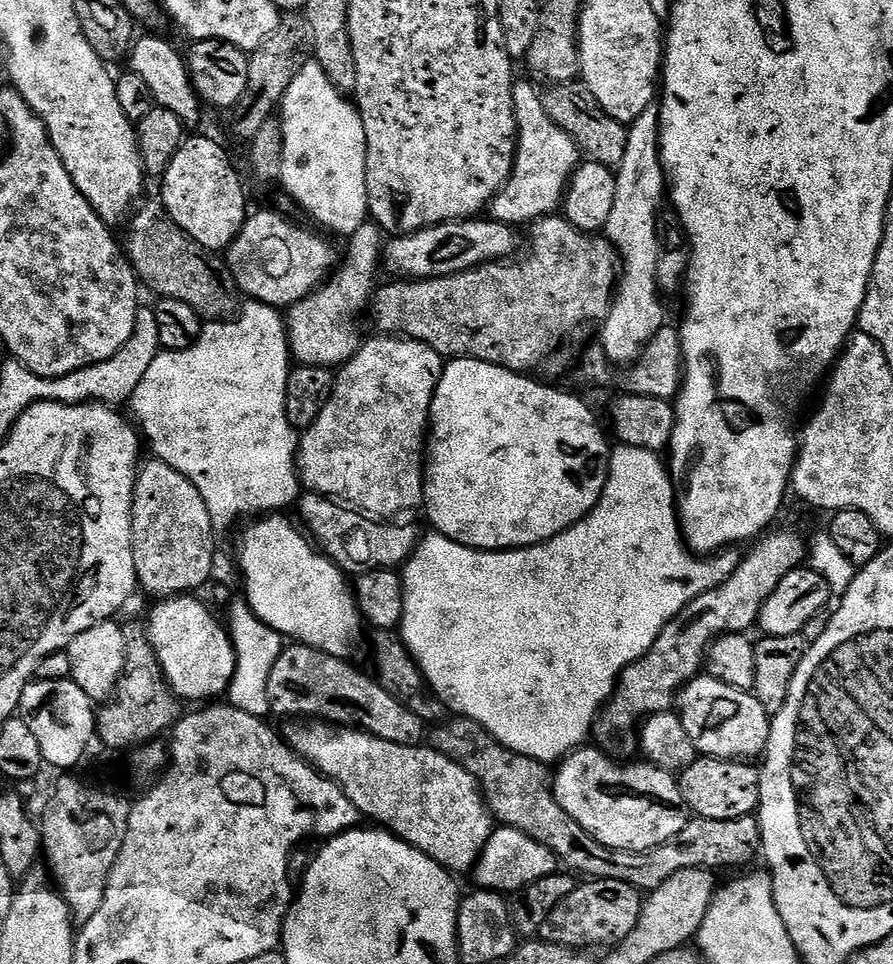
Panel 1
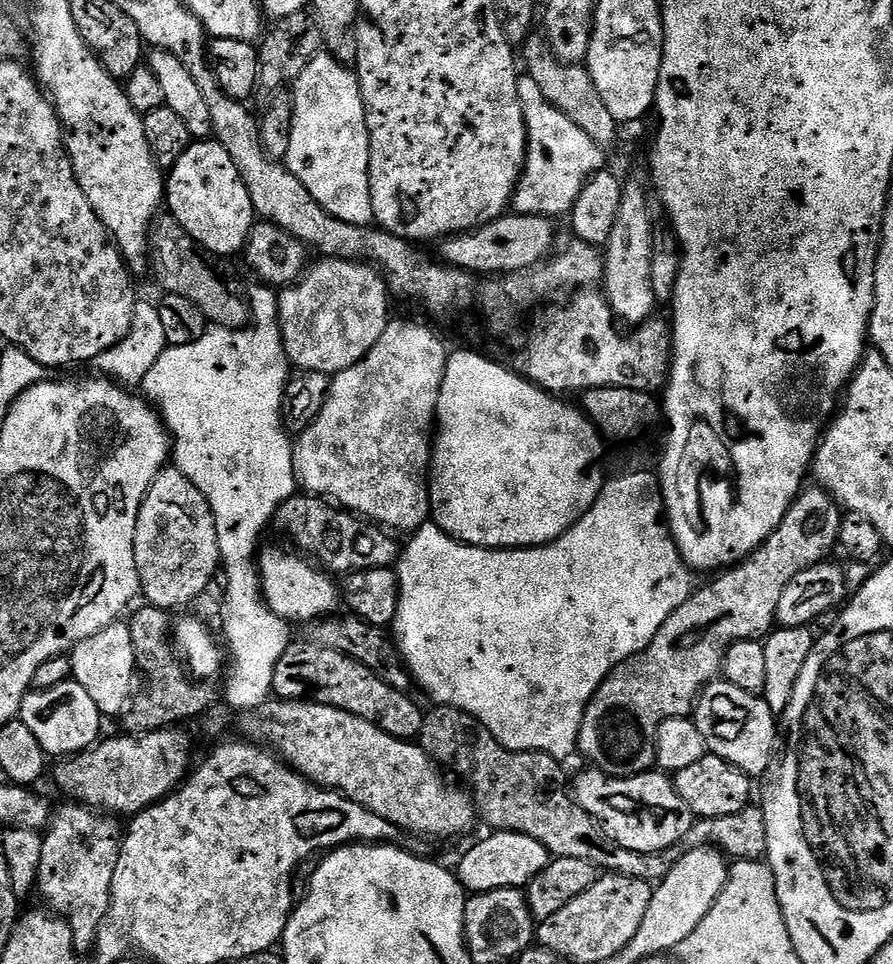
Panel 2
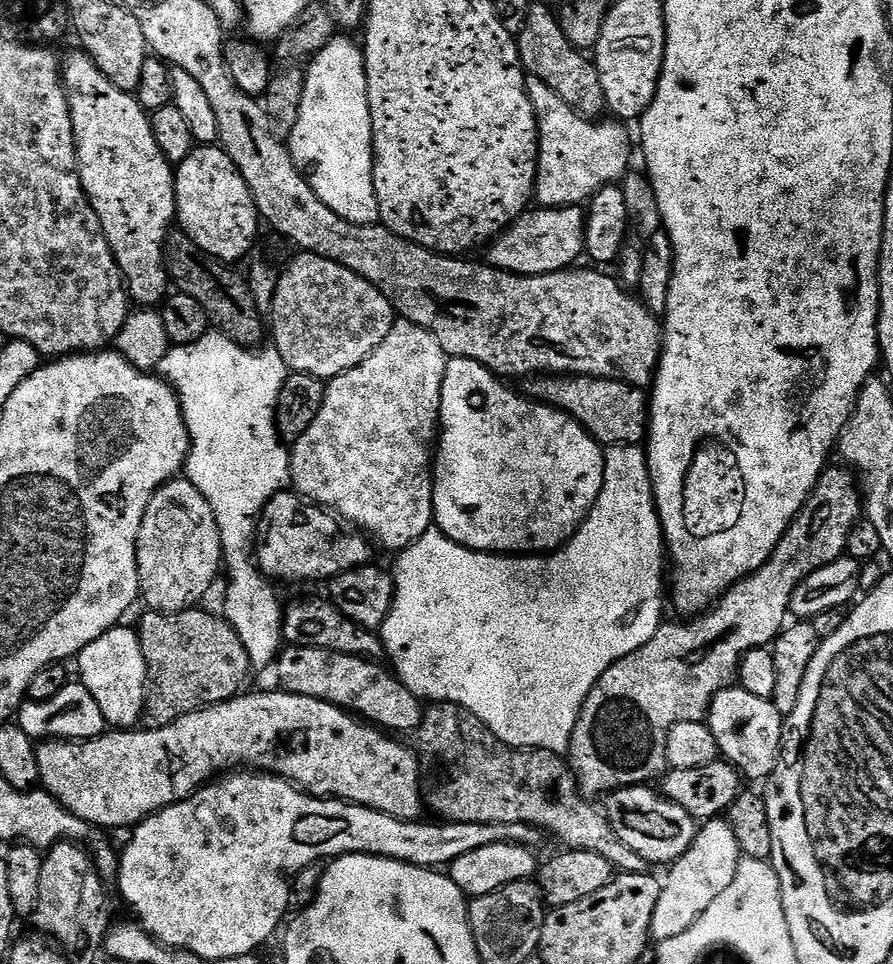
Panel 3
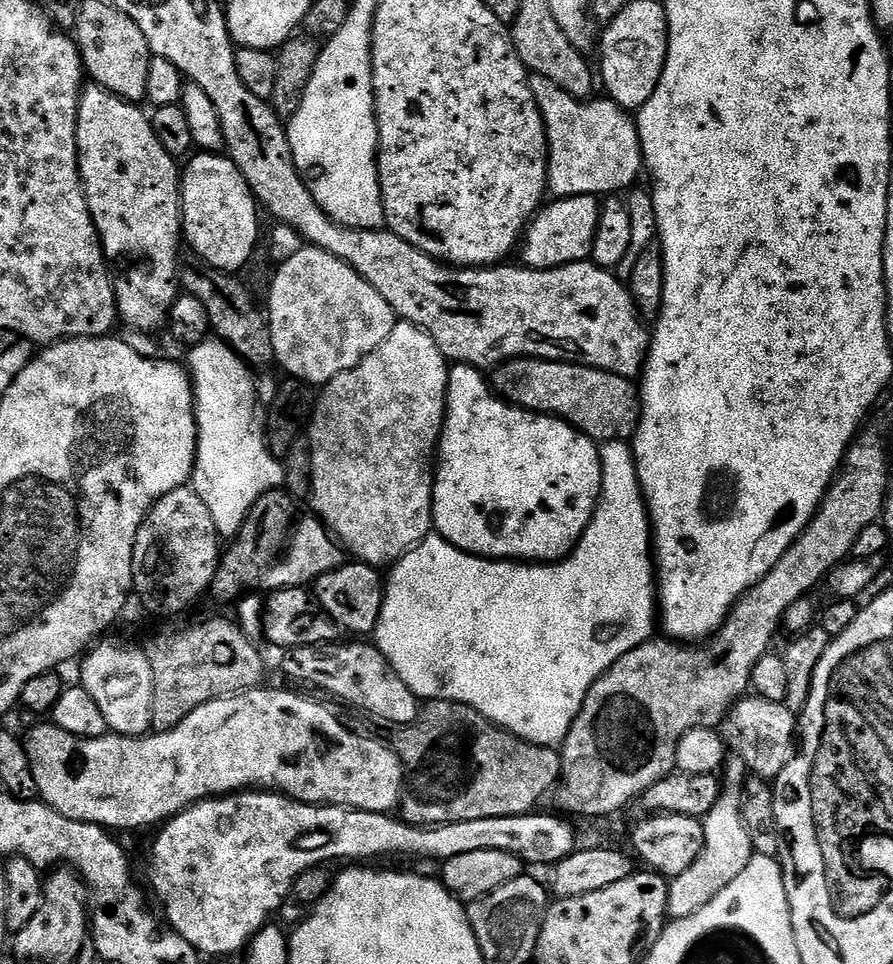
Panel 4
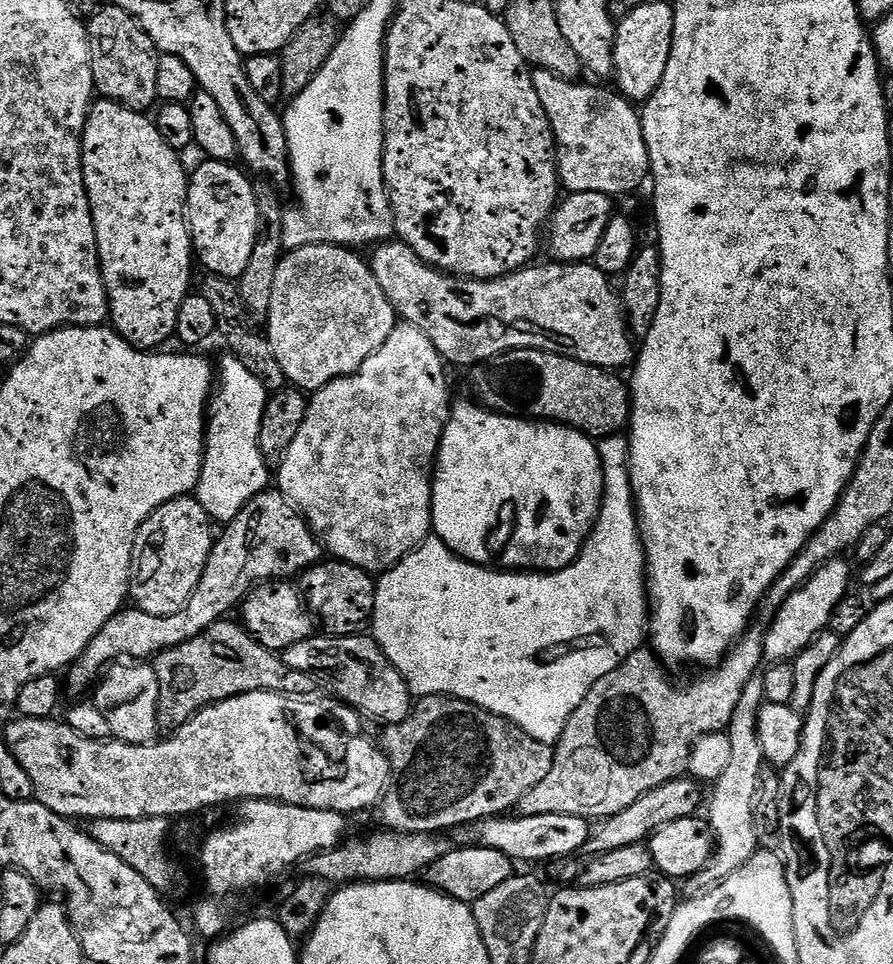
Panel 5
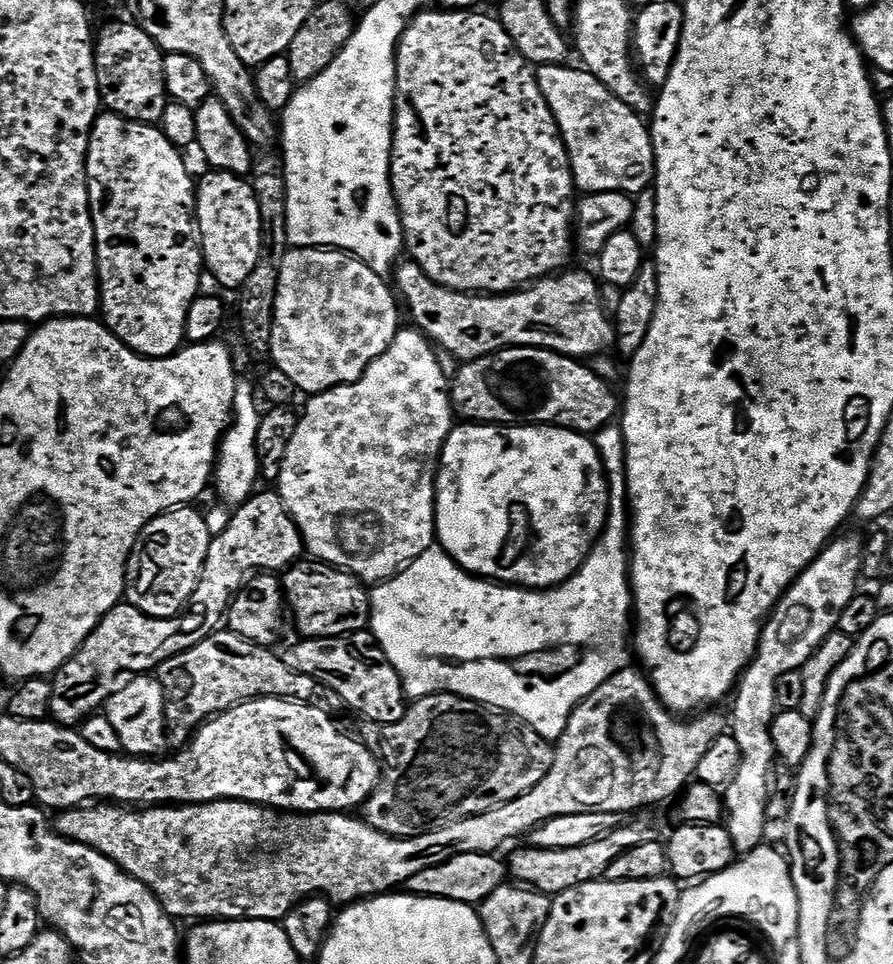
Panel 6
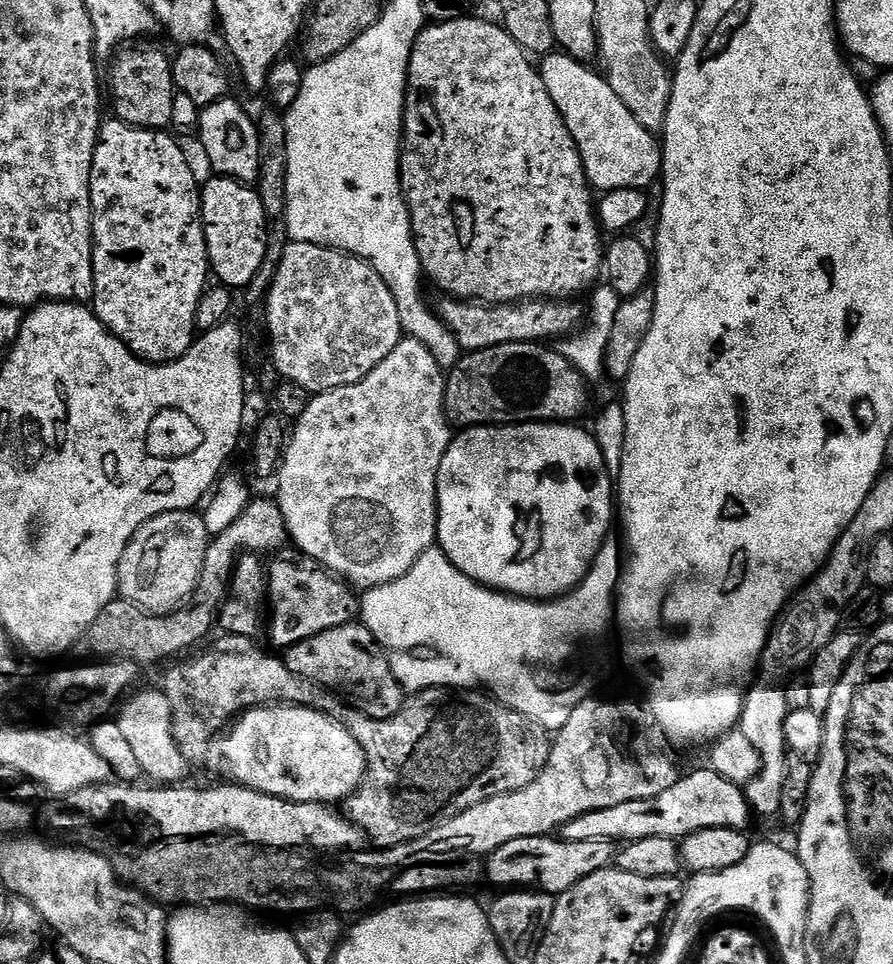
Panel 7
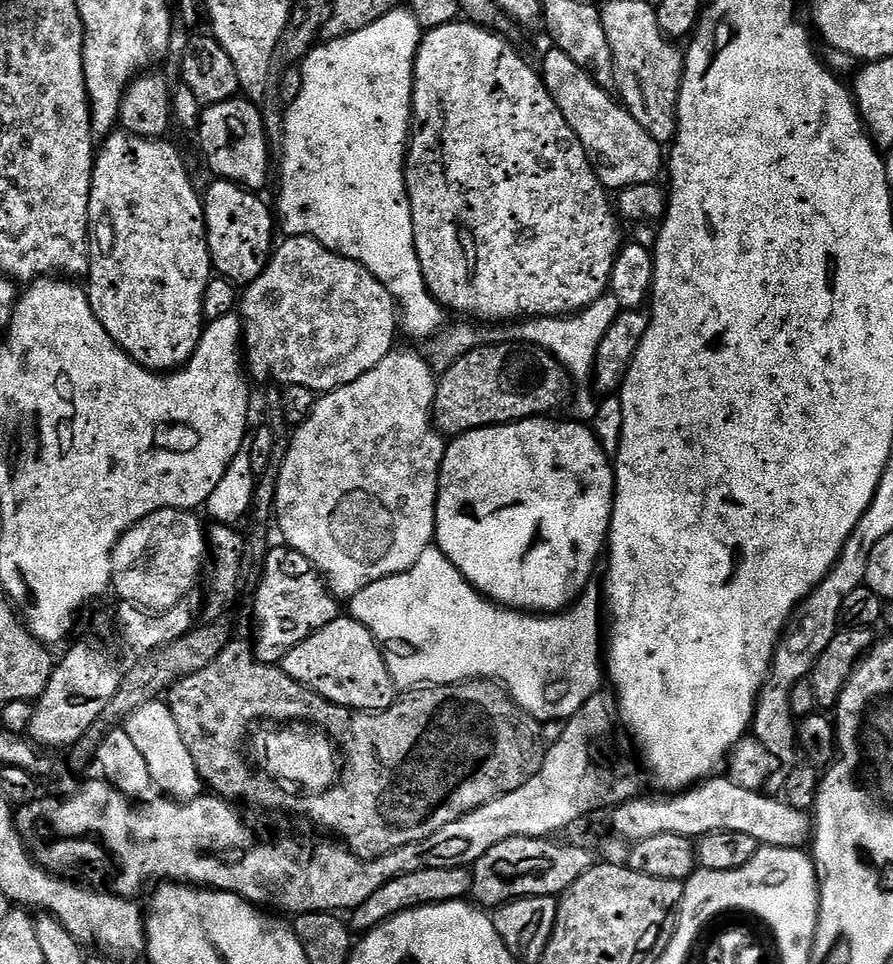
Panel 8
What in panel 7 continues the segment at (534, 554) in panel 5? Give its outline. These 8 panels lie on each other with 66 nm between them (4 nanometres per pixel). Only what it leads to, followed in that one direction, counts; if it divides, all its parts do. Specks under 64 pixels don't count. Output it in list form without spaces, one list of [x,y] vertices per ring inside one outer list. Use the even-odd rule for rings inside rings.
[[[533,422],[531,424],[481,426],[461,431],[453,439],[452,445],[446,450],[446,454],[442,458],[442,466],[438,470],[438,478],[436,479],[436,539],[440,551],[448,555],[448,561],[459,572],[466,574],[471,580],[475,580],[476,583],[483,584],[485,588],[491,588],[510,596],[519,596],[526,600],[554,600],[556,597],[564,595],[565,592],[570,592],[573,588],[577,588],[584,581],[584,575],[591,570],[592,564],[596,561],[596,556],[600,552],[600,547],[602,547],[605,540],[609,539],[611,532],[608,531],[612,528],[612,520],[614,524],[614,480],[609,473],[608,463],[604,461],[602,450],[599,448],[599,444],[595,440],[593,433],[587,427],[586,429],[576,427],[580,426],[572,422]]]

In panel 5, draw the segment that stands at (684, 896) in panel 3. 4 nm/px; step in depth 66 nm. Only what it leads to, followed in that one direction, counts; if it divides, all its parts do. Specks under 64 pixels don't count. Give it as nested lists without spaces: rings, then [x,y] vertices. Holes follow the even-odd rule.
[[[753,678],[746,690],[742,690],[742,702],[738,702],[738,710],[734,710],[734,718],[726,729],[730,738],[730,766],[726,766],[726,774],[722,774],[711,785],[712,792],[710,788],[710,803],[707,805],[709,808],[706,816],[718,845],[708,866],[687,881],[689,893],[700,894],[716,887],[721,880],[737,872],[758,851],[755,808],[757,795],[761,790],[760,771],[766,766],[762,746],[758,742],[758,718],[764,703],[764,681]]]

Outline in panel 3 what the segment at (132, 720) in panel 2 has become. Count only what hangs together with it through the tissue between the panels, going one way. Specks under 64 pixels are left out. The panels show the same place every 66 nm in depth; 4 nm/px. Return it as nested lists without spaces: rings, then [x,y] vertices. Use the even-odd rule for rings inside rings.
[[[199,607],[188,608],[184,612],[145,611],[138,623],[142,658],[146,658],[148,690],[144,702],[142,724],[144,728],[165,728],[191,712],[208,708],[211,704],[221,704],[241,695],[244,683],[248,680],[250,665],[242,639],[232,629],[228,621],[219,615],[211,616],[200,612]]]

